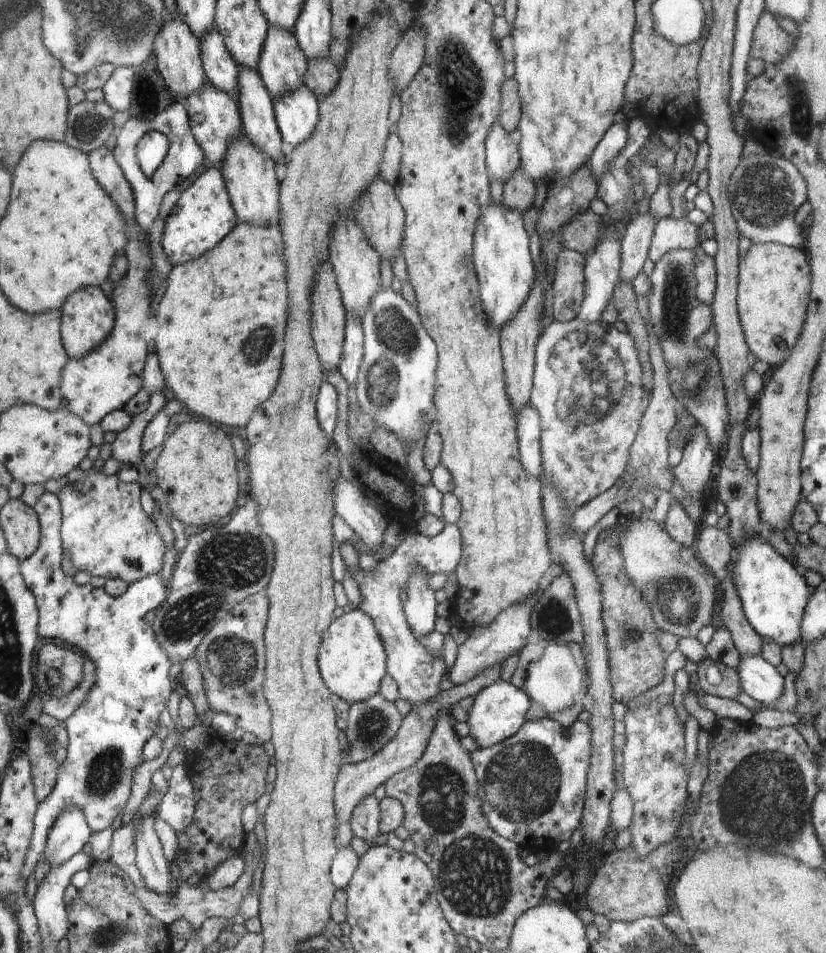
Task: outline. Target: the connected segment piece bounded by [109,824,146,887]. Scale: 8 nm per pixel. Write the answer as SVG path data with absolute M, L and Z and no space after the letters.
M126 824L113 832L109 848L109 860L125 871L137 887L146 887L135 859L134 829L135 825Z

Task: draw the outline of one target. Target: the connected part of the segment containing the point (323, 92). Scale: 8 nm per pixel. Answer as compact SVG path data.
M330 55L323 60L309 61L308 74L304 84L315 94L318 100L323 100L339 79L339 68L332 62Z

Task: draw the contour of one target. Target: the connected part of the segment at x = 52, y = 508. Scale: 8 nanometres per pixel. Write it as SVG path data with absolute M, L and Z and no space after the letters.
M46 491L33 507L38 515L41 535L34 554L24 559L23 578L28 578L28 586L32 586L32 590L36 590L36 598L40 598L40 636L58 638L83 650L82 654L87 659L92 659L95 664L95 683L88 691L86 700L61 724L65 726L69 736L66 759L58 767L54 786L40 803L39 812L34 818L35 830L31 836L31 848L28 849L27 861L24 861L23 866L25 884L35 872L35 866L42 860L42 854L46 852L47 838L54 821L72 805L84 813L93 832L104 830L111 824L128 800L132 773L144 762L141 760L142 747L152 734L156 734L158 716L166 708L166 700L172 692L168 680L170 659L164 650L160 650L159 641L155 638L152 628L146 624L144 630L146 612L158 609L167 598L166 579L161 572L150 575L129 584L126 592L117 597L109 595L104 587L94 588L92 584L76 586L72 578L64 576L60 566L63 543L60 542L60 518L63 518L60 516L60 503L57 495Z

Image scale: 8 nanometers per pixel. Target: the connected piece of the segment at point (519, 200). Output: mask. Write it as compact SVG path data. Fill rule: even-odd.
M521 167L513 170L513 173L503 182L504 206L523 213L534 198L534 181Z

